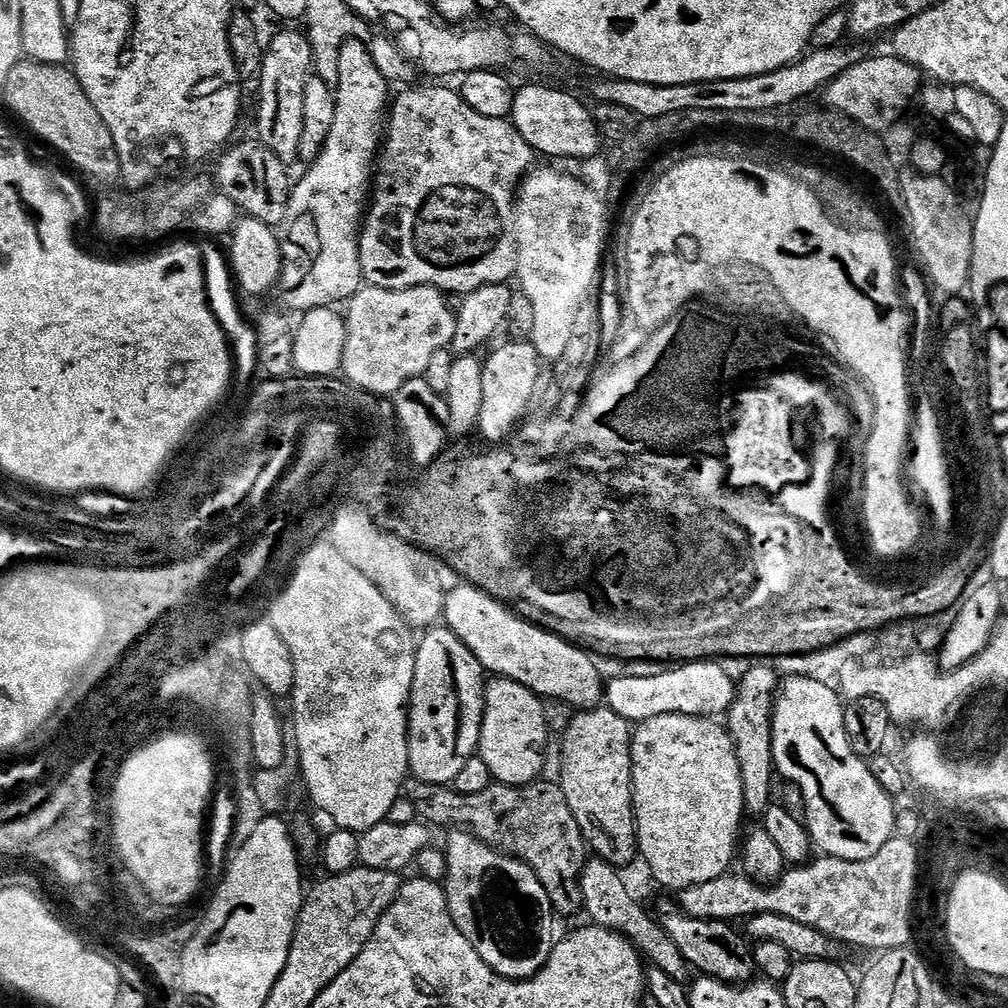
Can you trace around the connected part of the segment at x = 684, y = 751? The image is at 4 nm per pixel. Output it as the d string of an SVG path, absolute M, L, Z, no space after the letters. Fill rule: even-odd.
M662 714L658 718L650 718L649 720L641 720L635 725L632 733L632 803L634 805L634 811L636 814L636 838L638 841L638 852L644 860L648 863L648 868L652 871L652 876L661 884L664 888L673 888L673 890L679 890L681 888L689 888L690 886L702 886L702 882L710 882L714 878L725 875L729 871L728 868L732 864L732 855L737 855L738 841L742 836L742 828L740 832L740 819L745 819L746 813L744 811L744 795L742 794L742 774L738 770L738 758L736 757L736 751L734 750L734 742L730 738L727 727L723 723L717 722L712 718L705 718L702 716L683 716L682 714Z

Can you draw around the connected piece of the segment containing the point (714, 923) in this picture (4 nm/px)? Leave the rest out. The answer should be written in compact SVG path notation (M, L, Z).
M675 899L661 902L658 919L666 934L674 938L674 946L682 950L682 958L686 958L686 962L692 965L697 973L724 980L728 984L748 982L757 975L753 945L739 932L740 937L729 921L694 918L684 912Z

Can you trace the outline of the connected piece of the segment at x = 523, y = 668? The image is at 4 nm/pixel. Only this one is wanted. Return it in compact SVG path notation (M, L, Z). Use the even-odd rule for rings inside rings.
M460 582L457 588L449 587L444 598L443 623L459 640L478 658L478 662L484 667L485 673L496 678L513 680L522 686L526 686L541 698L550 700L565 700L573 709L587 710L597 707L601 703L606 692L605 681L594 668L591 655L585 649L577 647L568 640L549 632L547 629L532 623L523 615L515 616L513 609L504 603L500 603L484 593L480 588L469 582Z

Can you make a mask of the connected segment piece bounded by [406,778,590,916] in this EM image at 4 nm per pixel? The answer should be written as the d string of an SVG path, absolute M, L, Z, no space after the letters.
M547 778L531 784L493 782L489 788L482 790L482 794L469 796L447 784L431 784L417 779L413 779L411 784L406 796L414 802L421 821L432 826L456 824L452 826L467 830L479 836L485 844L511 853L516 859L529 864L550 898L553 913L576 916L584 912L580 875L590 859L590 849L559 783L552 781L551 784Z

